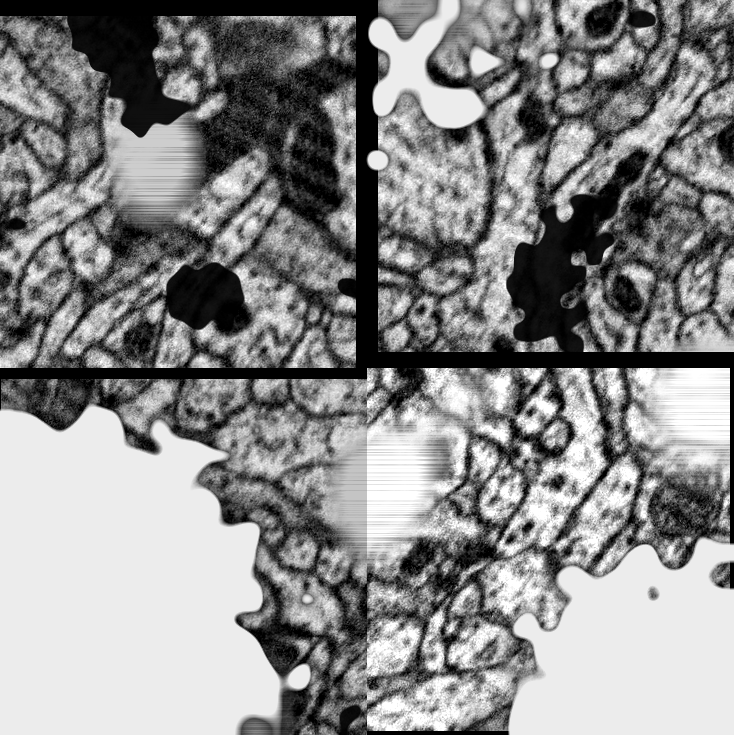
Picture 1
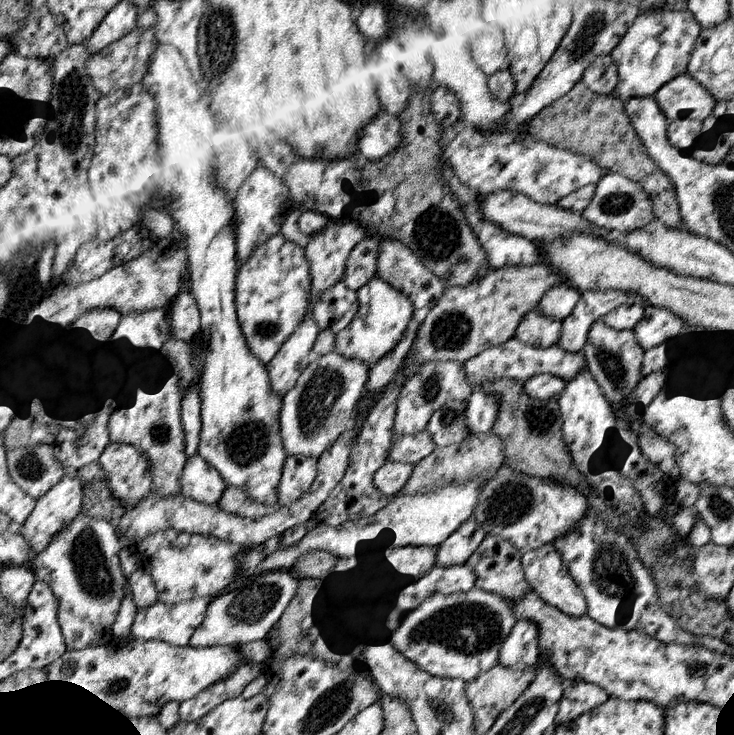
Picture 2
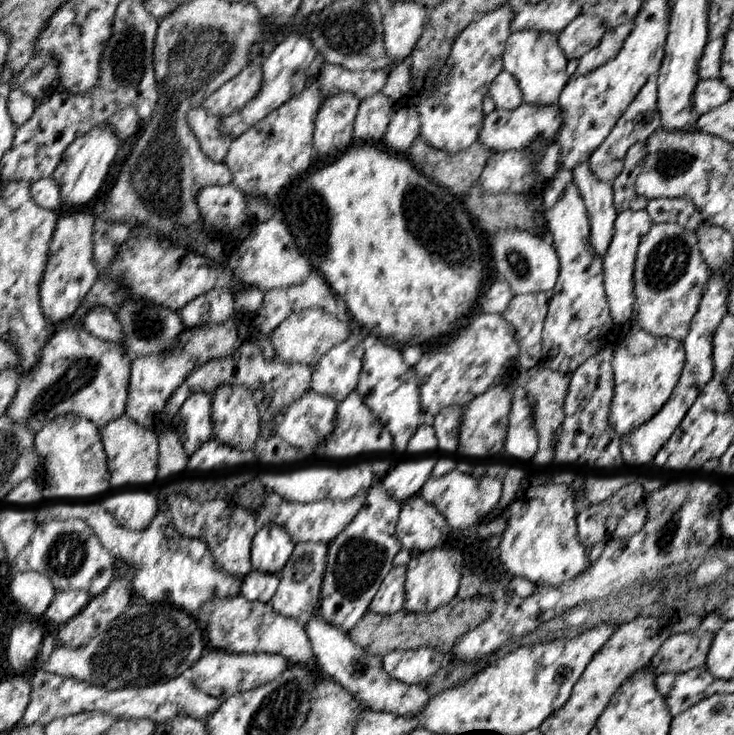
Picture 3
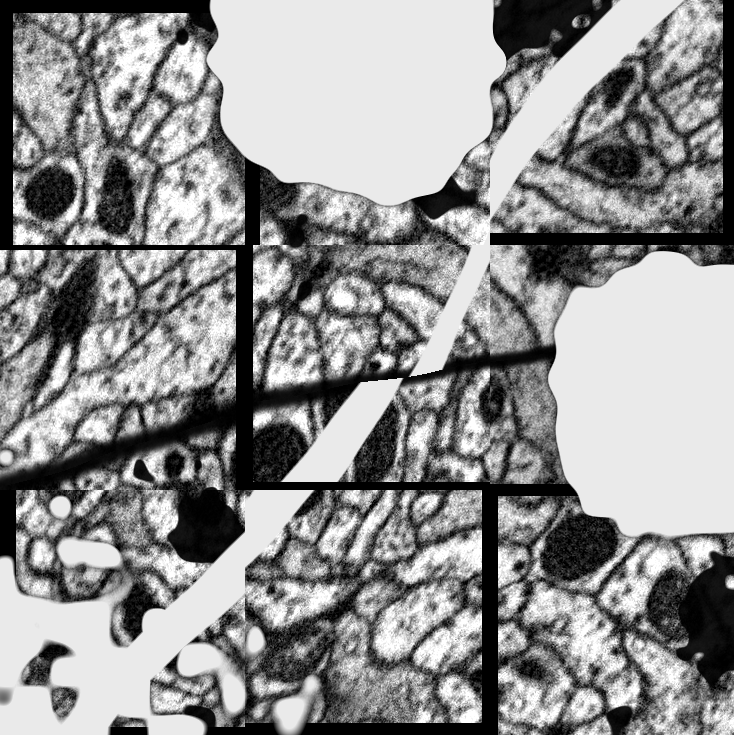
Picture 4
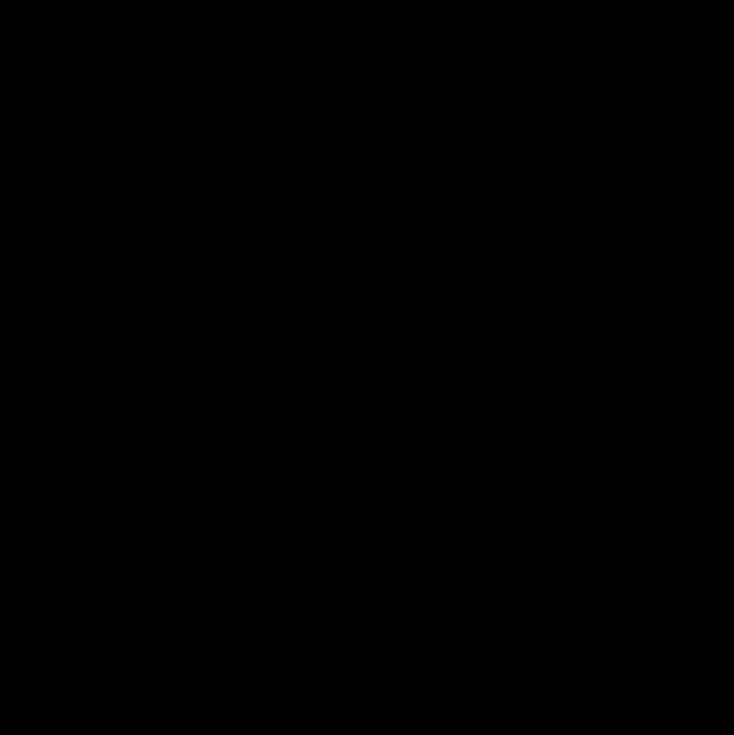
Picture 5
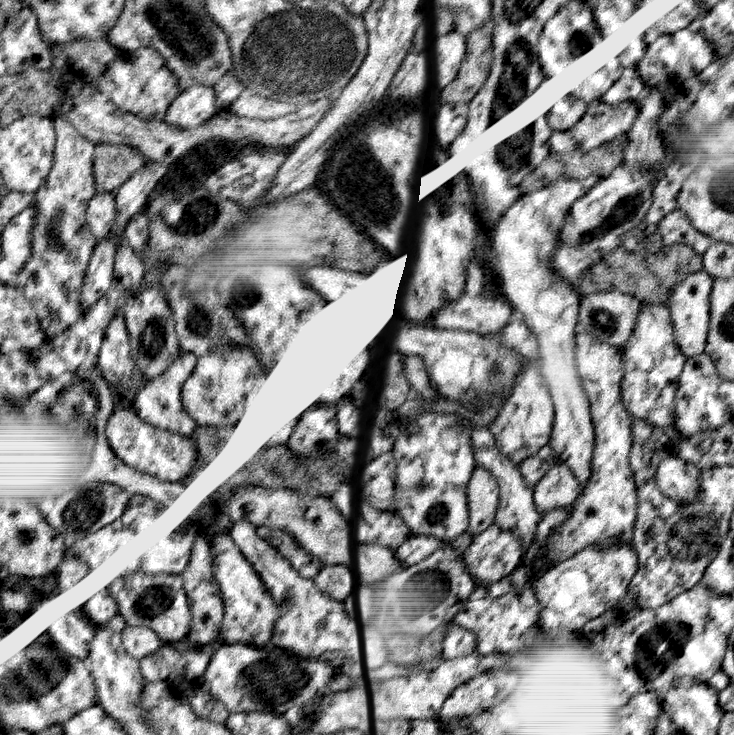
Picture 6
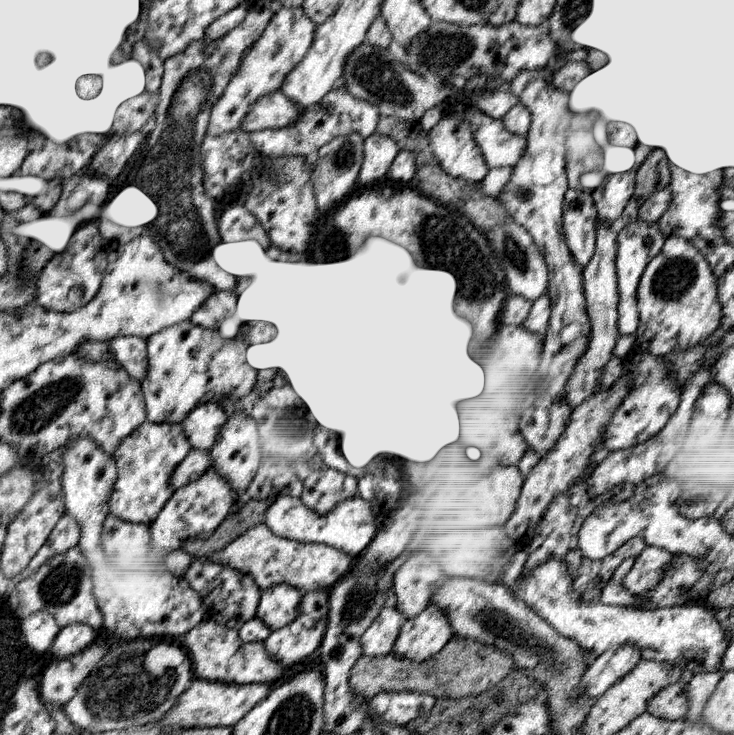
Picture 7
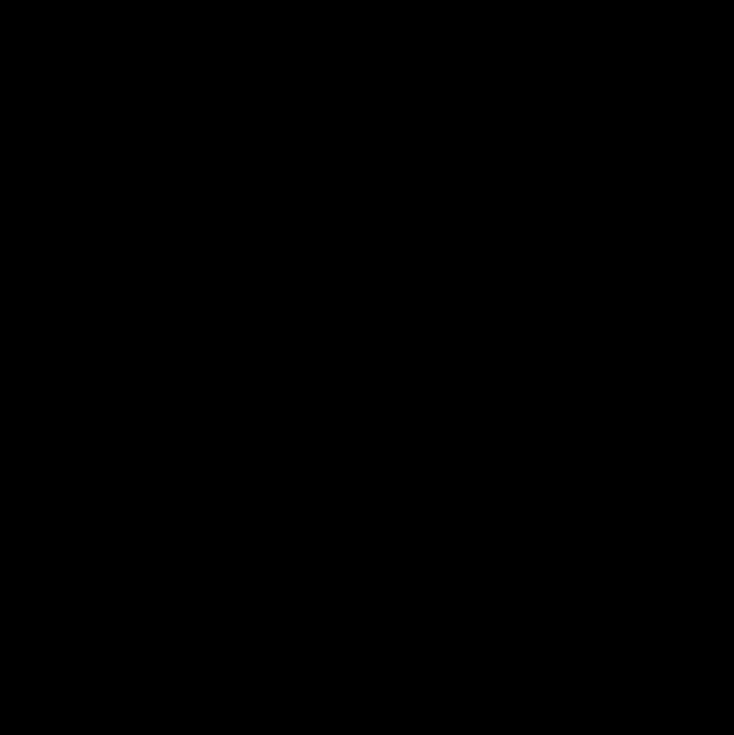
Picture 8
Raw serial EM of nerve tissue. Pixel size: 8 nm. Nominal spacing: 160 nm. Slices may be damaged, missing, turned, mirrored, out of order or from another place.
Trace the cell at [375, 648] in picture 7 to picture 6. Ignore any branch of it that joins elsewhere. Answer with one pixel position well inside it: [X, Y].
[458, 642]

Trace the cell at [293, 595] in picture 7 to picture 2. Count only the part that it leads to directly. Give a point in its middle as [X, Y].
[202, 483]

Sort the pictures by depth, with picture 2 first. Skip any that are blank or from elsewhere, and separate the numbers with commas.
2, 4, 1, 6, 3, 7

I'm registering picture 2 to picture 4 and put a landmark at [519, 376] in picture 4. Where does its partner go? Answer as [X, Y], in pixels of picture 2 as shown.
[478, 347]

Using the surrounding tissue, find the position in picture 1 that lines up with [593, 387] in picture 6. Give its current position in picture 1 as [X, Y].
[601, 343]

